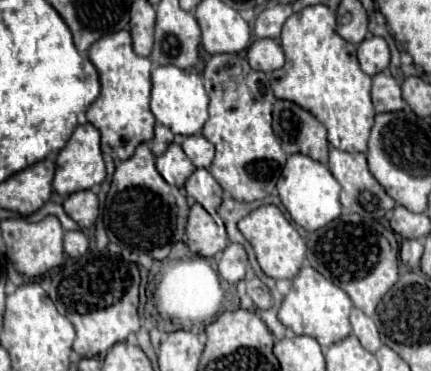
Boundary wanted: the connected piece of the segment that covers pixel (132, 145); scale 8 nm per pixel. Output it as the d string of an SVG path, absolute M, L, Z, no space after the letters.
M126 30L104 36L98 42L94 42L88 50L88 56L98 68L102 90L96 102L88 108L86 118L100 130L104 154L112 156L114 160L128 160L138 144L150 142L154 138L156 118L150 112L152 62L150 58L138 56L132 50L132 38Z

